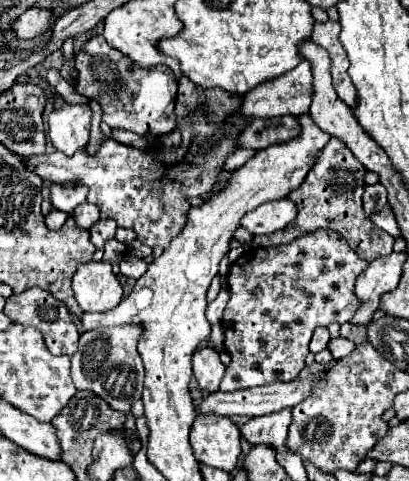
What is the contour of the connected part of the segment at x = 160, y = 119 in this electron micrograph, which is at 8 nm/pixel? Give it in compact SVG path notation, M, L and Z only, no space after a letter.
M97 35L91 37L79 55L75 55L77 91L85 97L93 97L103 107L103 121L109 127L121 127L139 135L157 133L165 135L175 129L173 103L177 95L177 79L167 67L141 69L129 57L111 49L107 41Z

